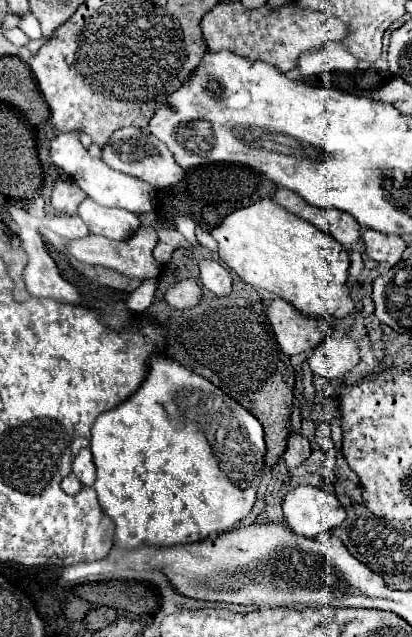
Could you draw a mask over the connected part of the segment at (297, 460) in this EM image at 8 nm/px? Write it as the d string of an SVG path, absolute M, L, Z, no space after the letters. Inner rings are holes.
M293 434L293 436L289 438L289 446L287 446L285 454L283 454L287 468L291 470L291 468L301 466L309 456L311 456L309 440L303 438L303 436L299 436L299 434Z

